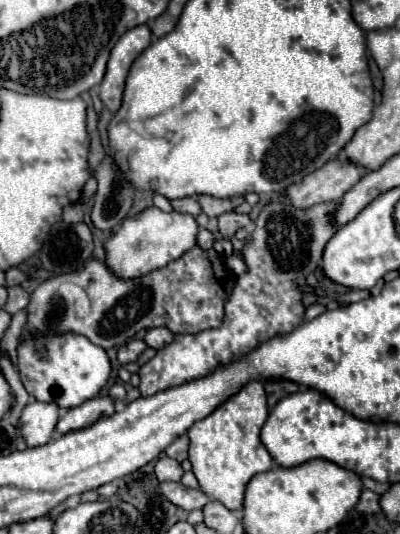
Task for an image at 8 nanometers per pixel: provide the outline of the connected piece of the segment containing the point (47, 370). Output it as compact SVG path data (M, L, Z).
M23 332L19 342L19 374L25 390L39 402L55 402L59 408L73 408L95 398L107 384L111 364L103 348L91 344L85 336L29 336Z

